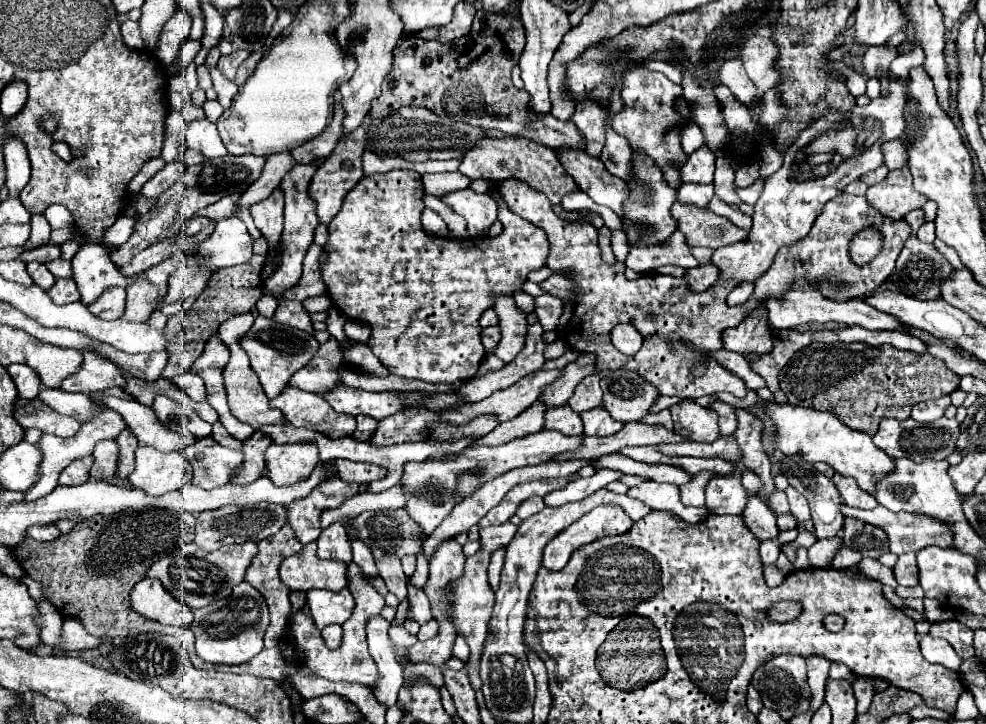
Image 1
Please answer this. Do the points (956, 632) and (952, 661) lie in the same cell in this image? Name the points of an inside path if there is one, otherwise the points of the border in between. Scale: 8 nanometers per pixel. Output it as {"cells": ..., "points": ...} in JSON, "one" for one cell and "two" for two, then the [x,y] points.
{"cells":"two","points":[[931,624],[930,635],[932,635],[932,637],[942,638],[948,641],[948,643],[950,643],[950,645],[954,647],[956,653],[963,660]]}

